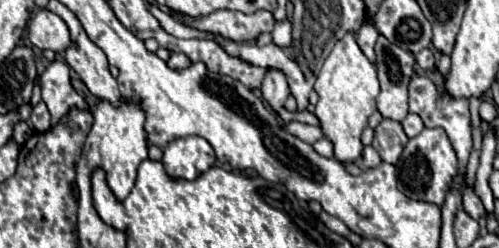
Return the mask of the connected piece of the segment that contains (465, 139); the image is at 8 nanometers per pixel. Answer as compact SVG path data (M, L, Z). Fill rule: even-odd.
M414 74L410 84L408 84L408 104L410 104L410 112L418 114L424 122L426 128L444 128L448 138L452 140L452 146L458 154L460 160L460 172L464 172L466 162L468 162L468 154L472 148L472 136L470 136L470 112L468 112L468 100L466 98L454 98L448 92L442 92L436 88L436 84L426 78L426 76L418 76Z

